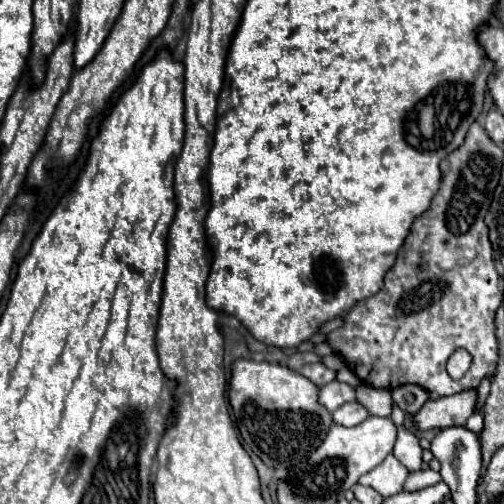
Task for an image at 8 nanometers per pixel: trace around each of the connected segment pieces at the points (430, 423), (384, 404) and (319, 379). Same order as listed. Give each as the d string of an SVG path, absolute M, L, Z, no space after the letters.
M467 389L449 397L427 401L419 409L419 413L413 415L413 419L421 431L427 431L431 427L443 429L453 425L465 425L465 421L475 413L477 397L477 389Z
M361 383L357 387L357 401L363 403L371 415L381 415L381 417L391 415L393 399L391 399L391 391L387 389L377 389L377 387Z
M309 363L309 365L303 365L303 367L299 369L299 373L305 375L307 379L311 379L311 381L313 381L315 385L319 385L319 387L323 387L323 385L335 381L335 375L337 375L337 371L325 367L323 363Z

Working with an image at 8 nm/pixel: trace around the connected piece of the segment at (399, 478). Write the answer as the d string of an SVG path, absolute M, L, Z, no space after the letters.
M387 455L383 463L373 467L369 473L365 473L359 483L373 487L383 497L391 497L399 491L403 491L403 483L409 477L409 471L395 459L395 455Z

